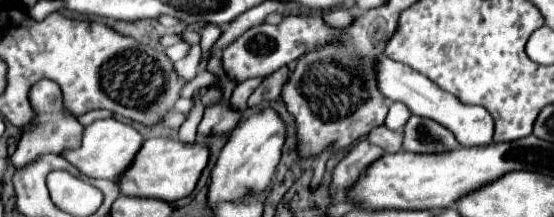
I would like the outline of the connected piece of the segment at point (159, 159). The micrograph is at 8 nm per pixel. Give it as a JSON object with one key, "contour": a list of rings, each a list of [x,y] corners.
{"contour":[[[171,137],[147,139],[139,157],[135,157],[135,165],[121,177],[119,187],[123,195],[131,197],[159,197],[163,201],[177,201],[195,189],[205,165],[209,161],[209,147],[203,143],[181,143]]]}

